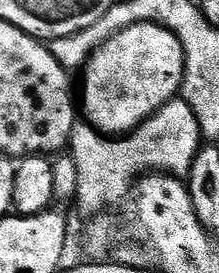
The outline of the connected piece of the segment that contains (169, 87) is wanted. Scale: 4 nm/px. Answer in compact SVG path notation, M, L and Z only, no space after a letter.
M139 22L120 30L113 38L108 38L98 46L83 67L85 73L85 114L87 122L106 136L132 134L157 110L182 93L185 81L185 53L181 41L165 26L155 22Z

